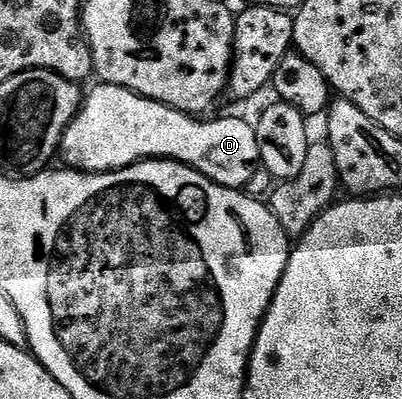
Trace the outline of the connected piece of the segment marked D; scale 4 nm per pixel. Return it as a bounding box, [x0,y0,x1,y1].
[59,82,260,190]

